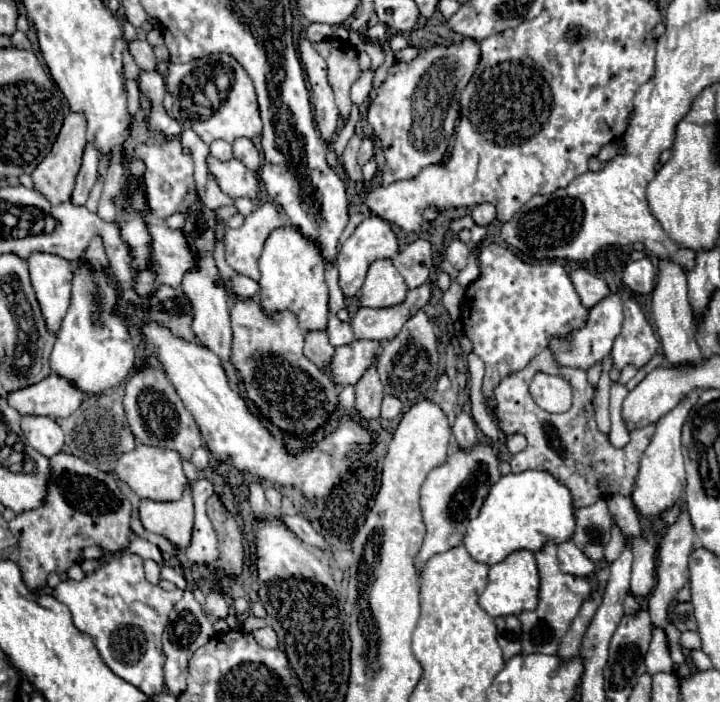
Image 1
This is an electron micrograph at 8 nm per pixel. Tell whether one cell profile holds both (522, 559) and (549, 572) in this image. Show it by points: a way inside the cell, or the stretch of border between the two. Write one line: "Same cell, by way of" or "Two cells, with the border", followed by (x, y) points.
Two cells, with the border (518, 615), (525, 611), (535, 610), (539, 602), (540, 577), (537, 562), (535, 559), (535, 553)

